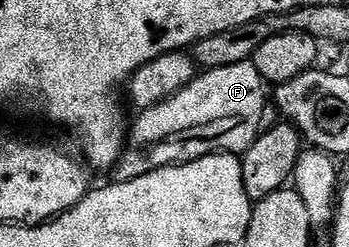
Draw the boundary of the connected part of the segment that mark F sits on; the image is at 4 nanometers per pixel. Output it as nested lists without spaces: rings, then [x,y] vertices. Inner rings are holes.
[[[243,61],[242,63],[234,63],[234,67],[218,67],[217,69],[210,69],[201,72],[195,77],[186,87],[182,87],[182,91],[178,91],[178,95],[174,95],[170,99],[158,102],[154,107],[143,110],[139,114],[137,121],[133,120],[130,125],[130,132],[126,138],[124,146],[124,154],[114,166],[114,177],[117,181],[129,181],[130,179],[138,179],[142,175],[150,175],[150,171],[158,171],[167,165],[181,165],[187,161],[193,161],[199,157],[205,157],[211,153],[235,153],[242,155],[247,149],[256,142],[256,138],[262,132],[264,121],[264,89],[266,90],[266,83],[262,79],[262,75],[258,75],[258,67],[254,67],[251,61]]]

